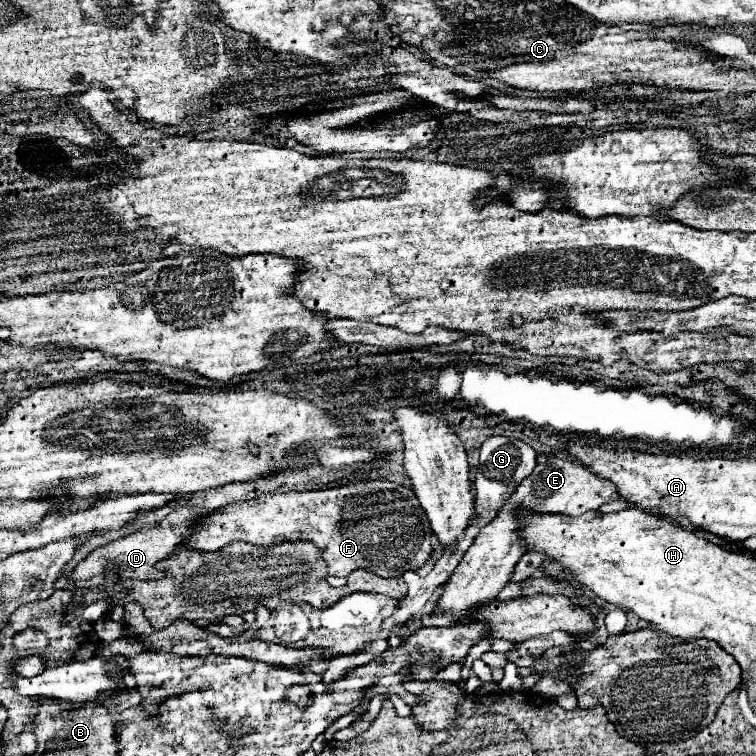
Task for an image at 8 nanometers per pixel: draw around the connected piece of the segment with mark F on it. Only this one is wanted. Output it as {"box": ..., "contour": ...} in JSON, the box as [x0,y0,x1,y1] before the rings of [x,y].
{"box":[181,479,431,579],"contour":[[[365,479],[327,489],[269,493],[225,505],[213,511],[181,547],[217,551],[229,541],[247,541],[261,547],[281,541],[313,541],[329,563],[329,575],[333,577],[349,575],[353,569],[369,569],[391,579],[425,565],[431,557],[429,539],[431,529],[413,489],[393,481]]]}

